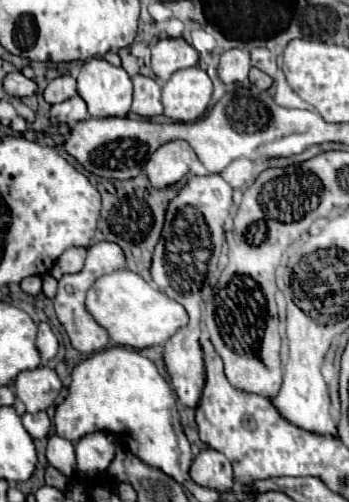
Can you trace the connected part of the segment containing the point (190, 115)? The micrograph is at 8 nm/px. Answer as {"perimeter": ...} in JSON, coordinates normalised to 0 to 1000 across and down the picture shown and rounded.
{"perimeter":[[[573,131],[510,139],[464,167],[470,227],[510,243],[556,243],[585,231],[607,191],[607,159]]]}

